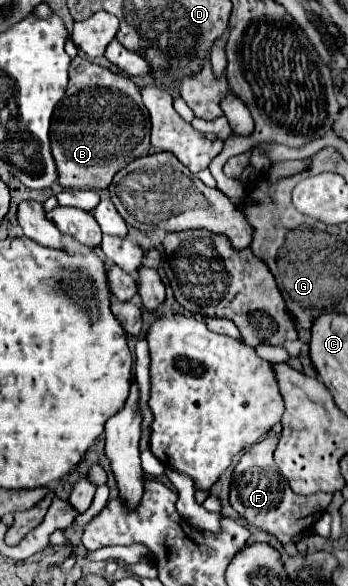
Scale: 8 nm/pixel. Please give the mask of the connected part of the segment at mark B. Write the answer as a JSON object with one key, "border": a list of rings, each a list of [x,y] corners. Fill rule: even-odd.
{"border":[[[76,56],[70,66],[70,84],[66,90],[66,98],[62,98],[54,110],[50,138],[52,138],[52,156],[56,158],[56,166],[60,170],[60,186],[62,188],[94,188],[104,190],[112,184],[116,172],[132,162],[134,158],[146,156],[150,152],[148,142],[148,110],[142,104],[140,90],[136,84],[122,74],[114,74],[90,60]]]}

